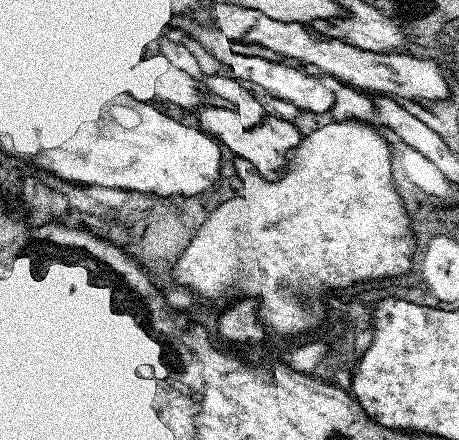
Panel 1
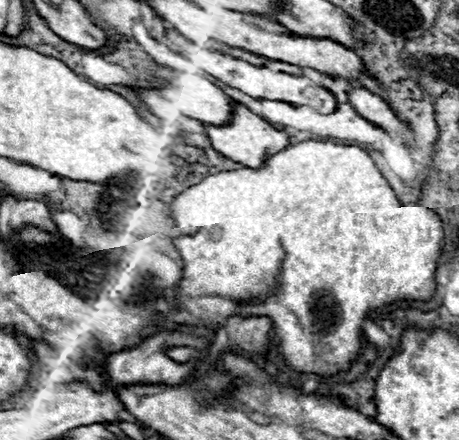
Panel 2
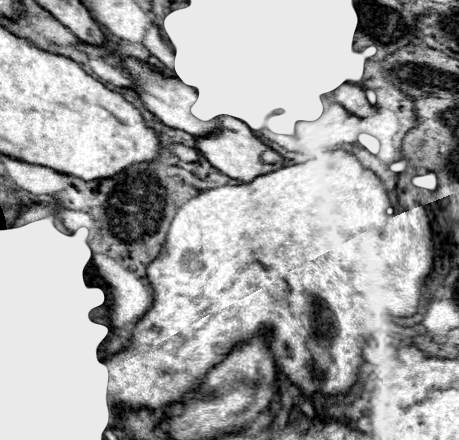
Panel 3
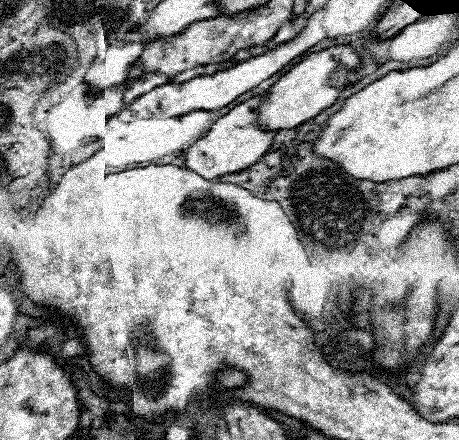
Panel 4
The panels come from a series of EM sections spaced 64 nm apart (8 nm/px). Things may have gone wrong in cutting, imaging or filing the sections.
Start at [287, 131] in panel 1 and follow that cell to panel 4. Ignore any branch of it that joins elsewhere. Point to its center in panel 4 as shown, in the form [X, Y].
[234, 142]

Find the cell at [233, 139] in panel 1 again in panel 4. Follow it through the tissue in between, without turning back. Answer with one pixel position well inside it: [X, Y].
[314, 83]

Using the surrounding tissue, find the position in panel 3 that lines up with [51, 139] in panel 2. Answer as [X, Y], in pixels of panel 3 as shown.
[69, 141]

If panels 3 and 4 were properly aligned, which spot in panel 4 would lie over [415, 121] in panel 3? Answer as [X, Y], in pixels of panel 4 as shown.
[28, 120]

